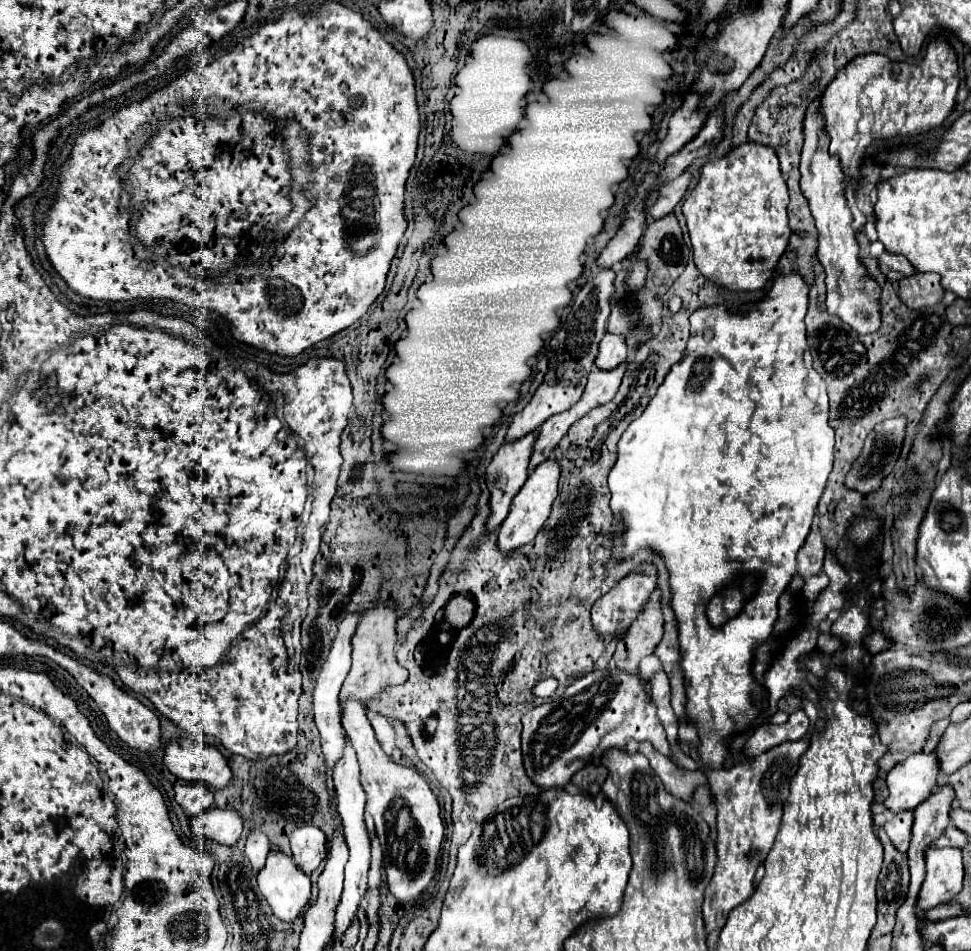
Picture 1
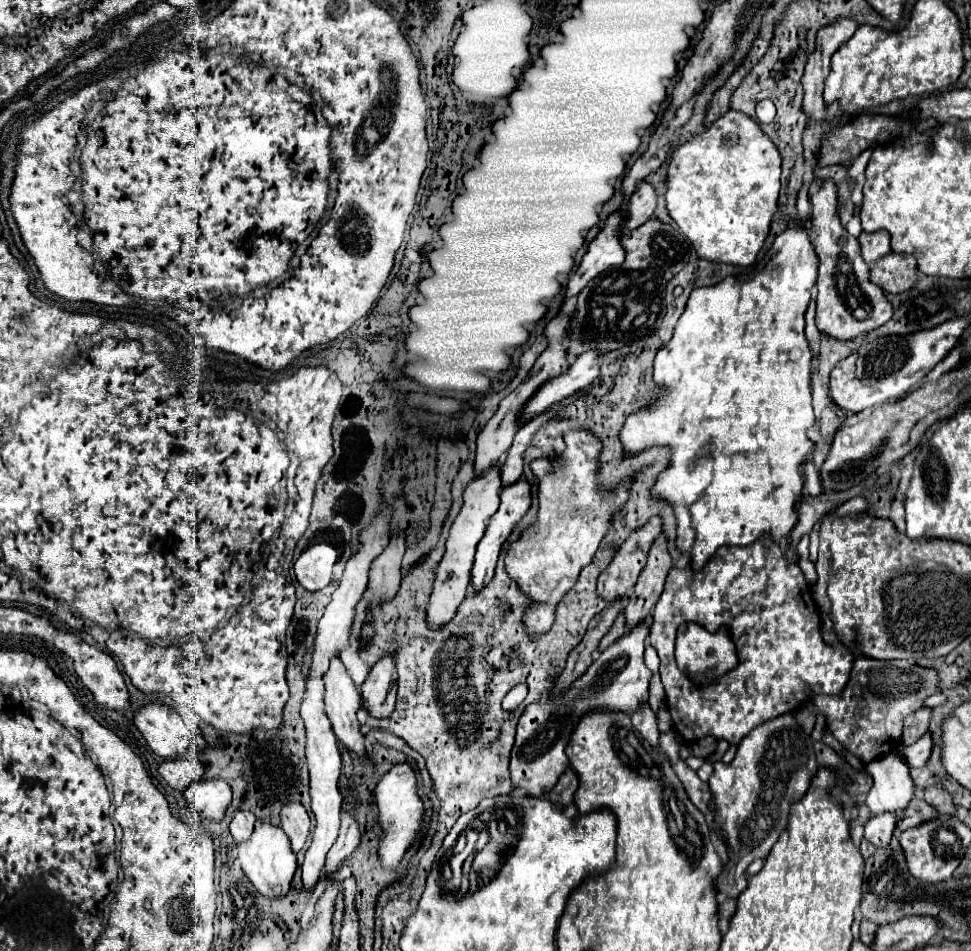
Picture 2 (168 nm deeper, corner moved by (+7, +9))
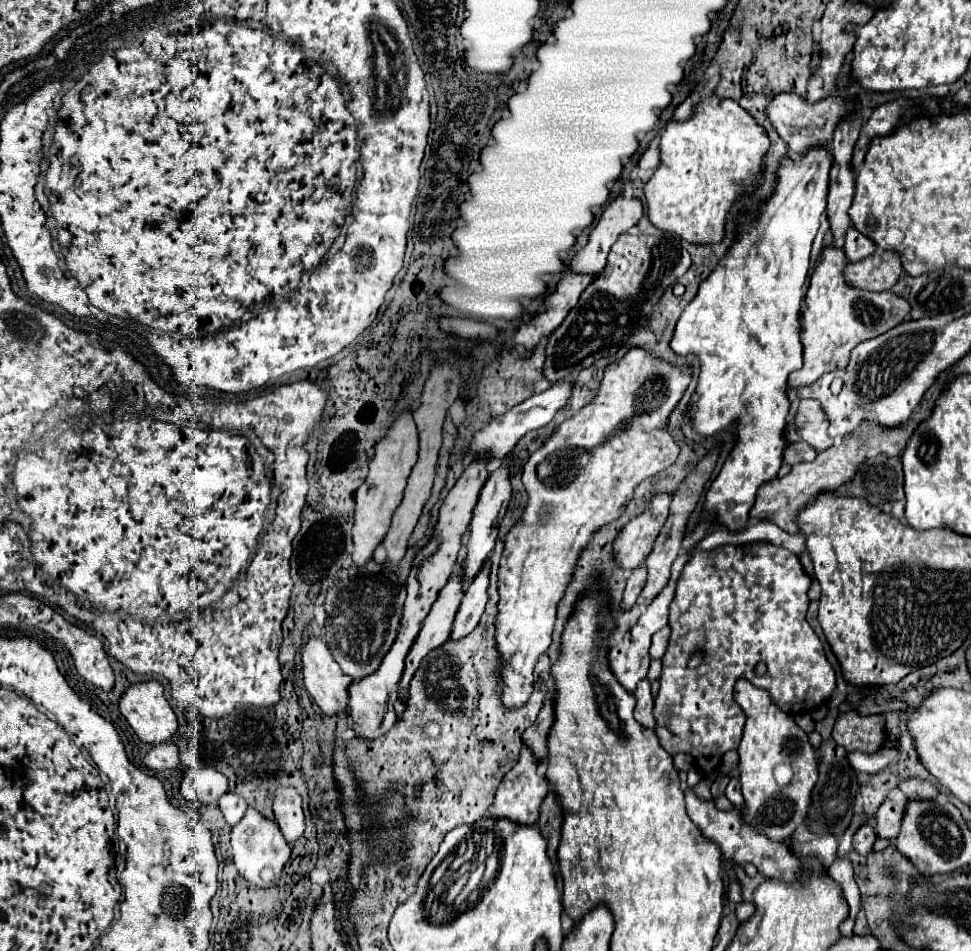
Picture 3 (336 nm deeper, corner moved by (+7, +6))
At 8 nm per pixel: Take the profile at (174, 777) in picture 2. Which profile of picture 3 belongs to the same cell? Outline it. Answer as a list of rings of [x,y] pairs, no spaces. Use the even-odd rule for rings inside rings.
[[[162,741],[162,743],[156,743],[148,755],[144,757],[144,765],[148,769],[154,769],[154,771],[162,771],[162,769],[176,769],[180,765],[180,759],[178,759],[178,747],[172,743],[172,741]]]

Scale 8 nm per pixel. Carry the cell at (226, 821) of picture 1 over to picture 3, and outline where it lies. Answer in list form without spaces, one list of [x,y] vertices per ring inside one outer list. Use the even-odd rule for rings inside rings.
[[[188,767],[182,771],[180,793],[188,801],[216,803],[222,793],[228,793],[228,779],[214,767]]]

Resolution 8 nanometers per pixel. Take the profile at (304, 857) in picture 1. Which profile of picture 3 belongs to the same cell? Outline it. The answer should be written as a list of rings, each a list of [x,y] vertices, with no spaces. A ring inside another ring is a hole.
[[[278,787],[274,793],[274,819],[288,843],[304,833],[302,797],[294,787]]]

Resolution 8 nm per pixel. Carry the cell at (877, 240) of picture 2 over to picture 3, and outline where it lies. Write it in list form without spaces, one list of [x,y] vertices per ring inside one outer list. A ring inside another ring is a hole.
[[[850,227],[846,231],[846,243],[844,243],[844,253],[848,257],[848,261],[856,263],[856,261],[862,261],[864,257],[872,255],[876,251],[874,243],[870,243],[862,233],[858,233],[854,227]]]

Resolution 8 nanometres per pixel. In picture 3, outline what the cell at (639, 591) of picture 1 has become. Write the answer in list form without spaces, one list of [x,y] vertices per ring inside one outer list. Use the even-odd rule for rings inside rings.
[[[656,493],[650,501],[650,505],[632,521],[626,523],[626,527],[618,533],[614,541],[616,549],[616,561],[624,569],[634,569],[652,551],[652,545],[668,517],[672,495],[668,493]]]

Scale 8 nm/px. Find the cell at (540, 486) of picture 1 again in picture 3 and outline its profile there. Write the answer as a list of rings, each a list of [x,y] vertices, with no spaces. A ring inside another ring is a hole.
[[[486,563],[486,567],[482,569],[482,575],[478,575],[478,579],[474,579],[474,583],[470,583],[470,587],[464,591],[462,603],[456,611],[454,623],[452,623],[452,631],[450,631],[450,639],[462,639],[468,633],[474,631],[474,627],[478,625],[482,613],[484,613],[484,605],[486,605],[486,589],[488,589],[488,573],[490,573],[490,565]]]

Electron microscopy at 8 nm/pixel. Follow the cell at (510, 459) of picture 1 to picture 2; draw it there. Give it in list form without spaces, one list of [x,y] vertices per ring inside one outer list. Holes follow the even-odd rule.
[[[500,462],[490,466],[484,474],[476,476],[468,488],[464,490],[464,506],[460,514],[456,516],[450,536],[446,540],[446,554],[436,570],[436,582],[434,582],[434,592],[430,596],[428,608],[426,608],[426,620],[432,628],[440,628],[442,624],[450,622],[458,604],[464,600],[470,584],[470,570],[472,570],[472,560],[476,552],[476,544],[484,536],[486,524],[490,516],[498,510],[500,506],[500,490],[502,490],[502,480],[500,480]]]

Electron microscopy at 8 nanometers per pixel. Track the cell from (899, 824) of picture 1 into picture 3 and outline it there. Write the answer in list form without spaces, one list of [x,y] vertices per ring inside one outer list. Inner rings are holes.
[[[860,825],[858,831],[852,837],[852,847],[856,853],[860,855],[868,855],[872,851],[872,843],[874,843],[876,835],[874,835],[874,827],[872,825]]]

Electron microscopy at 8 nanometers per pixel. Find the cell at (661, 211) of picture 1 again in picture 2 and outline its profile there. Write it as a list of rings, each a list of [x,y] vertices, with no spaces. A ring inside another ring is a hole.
[[[642,182],[638,186],[638,192],[634,192],[628,208],[628,220],[626,230],[634,230],[638,224],[644,224],[654,216],[656,210],[656,190],[650,182]]]

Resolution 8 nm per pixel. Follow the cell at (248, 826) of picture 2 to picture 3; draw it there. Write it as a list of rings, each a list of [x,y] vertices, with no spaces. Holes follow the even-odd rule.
[[[224,793],[220,797],[218,805],[220,805],[220,811],[224,813],[224,817],[230,825],[238,823],[238,819],[242,819],[242,815],[246,813],[246,801],[234,793]]]

